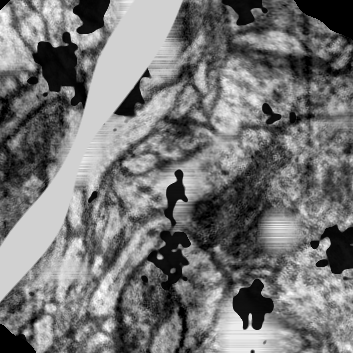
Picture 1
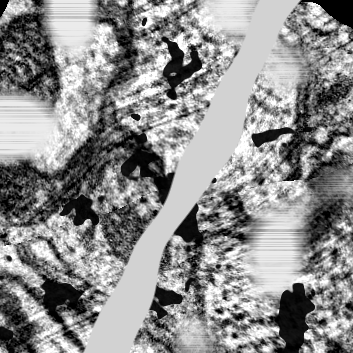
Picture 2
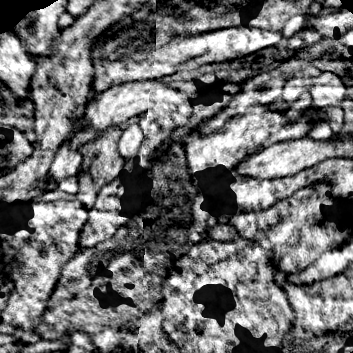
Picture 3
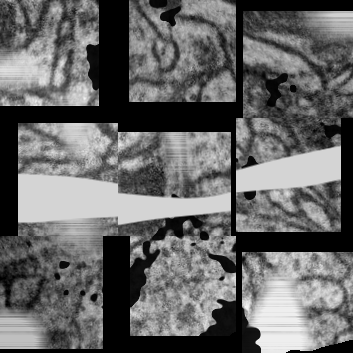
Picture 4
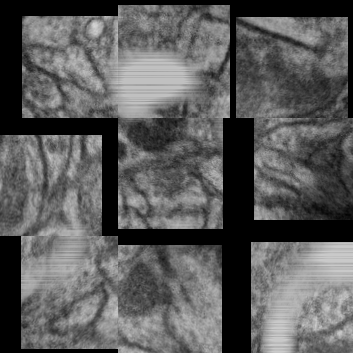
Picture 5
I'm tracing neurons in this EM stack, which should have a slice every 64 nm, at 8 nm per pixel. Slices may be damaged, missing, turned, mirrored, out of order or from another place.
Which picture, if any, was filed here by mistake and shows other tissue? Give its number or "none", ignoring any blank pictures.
2

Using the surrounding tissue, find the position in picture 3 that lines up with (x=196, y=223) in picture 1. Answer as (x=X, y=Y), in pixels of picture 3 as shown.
(x=171, y=166)

